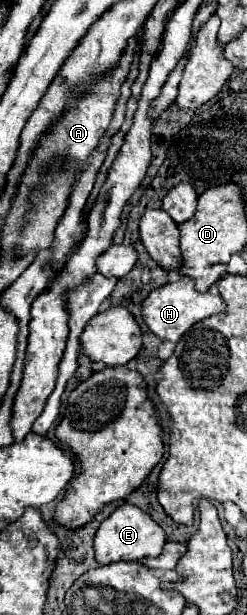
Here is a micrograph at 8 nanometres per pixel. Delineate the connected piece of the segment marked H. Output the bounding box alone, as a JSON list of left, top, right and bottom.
[143,275,227,341]

